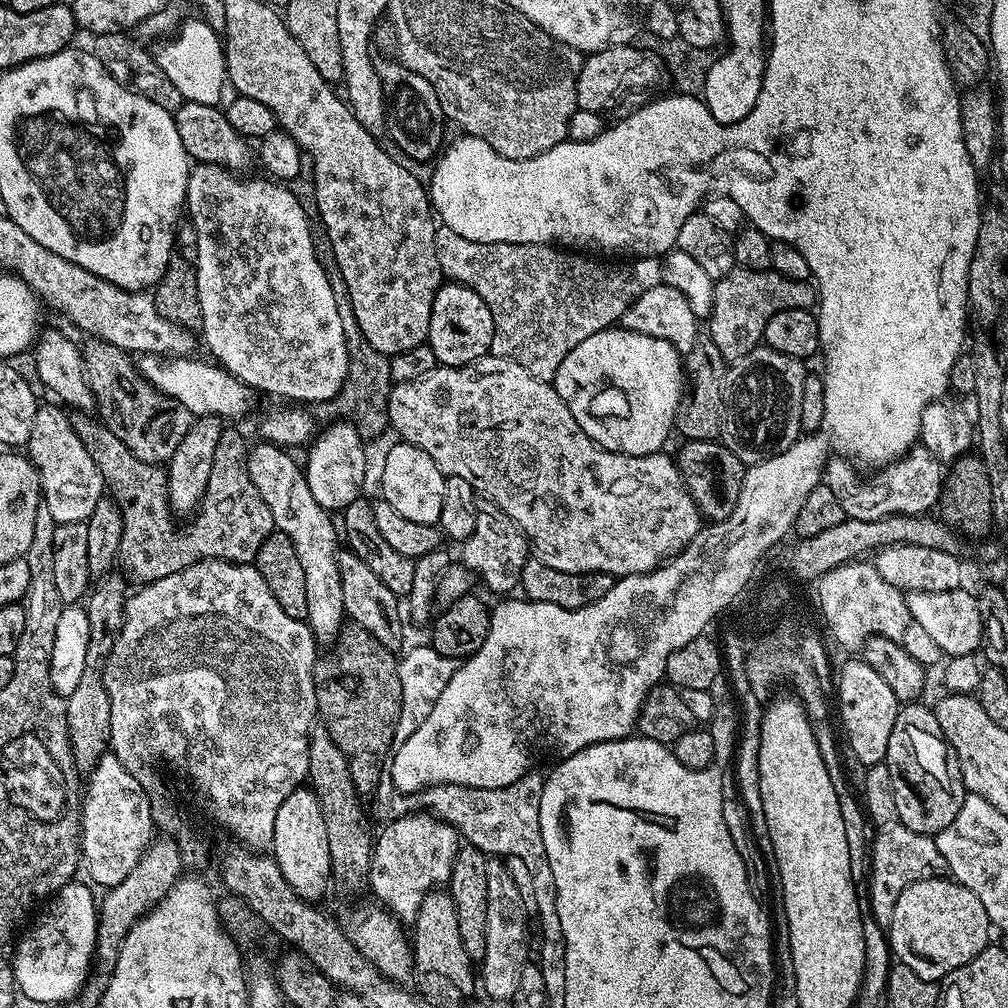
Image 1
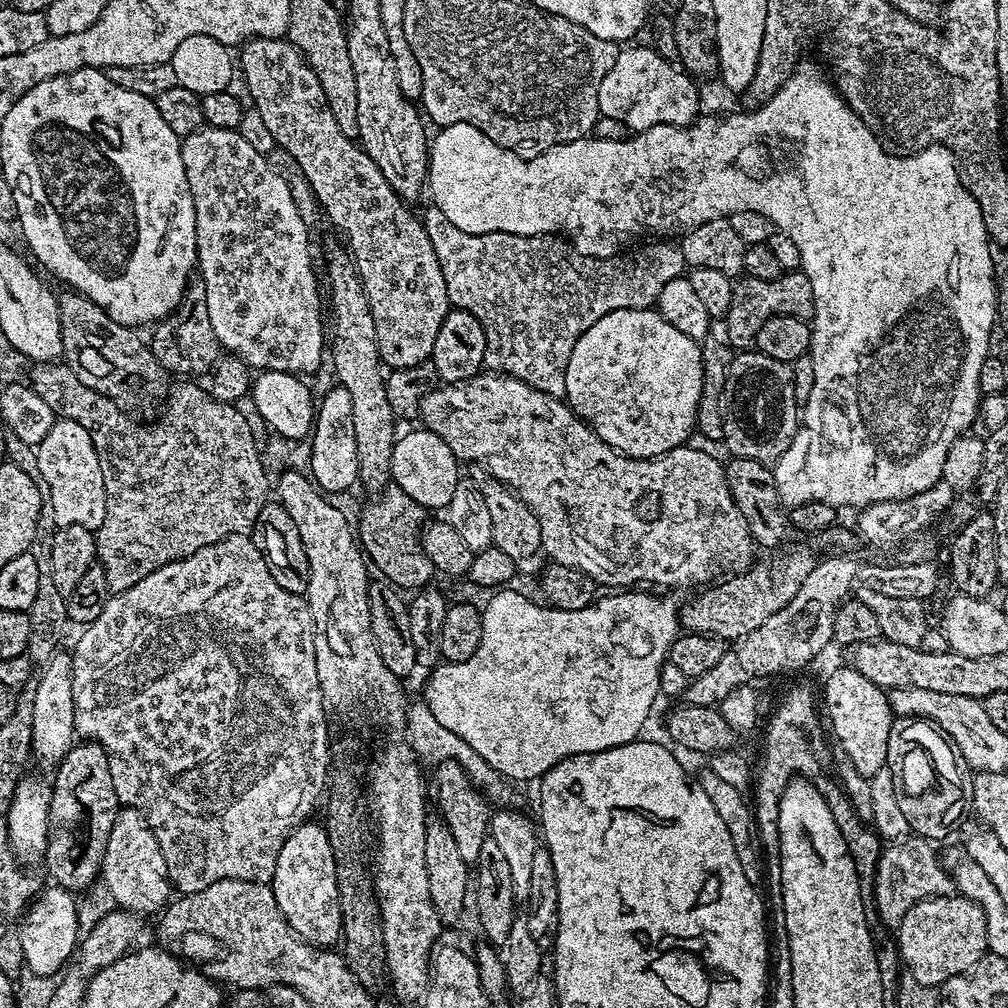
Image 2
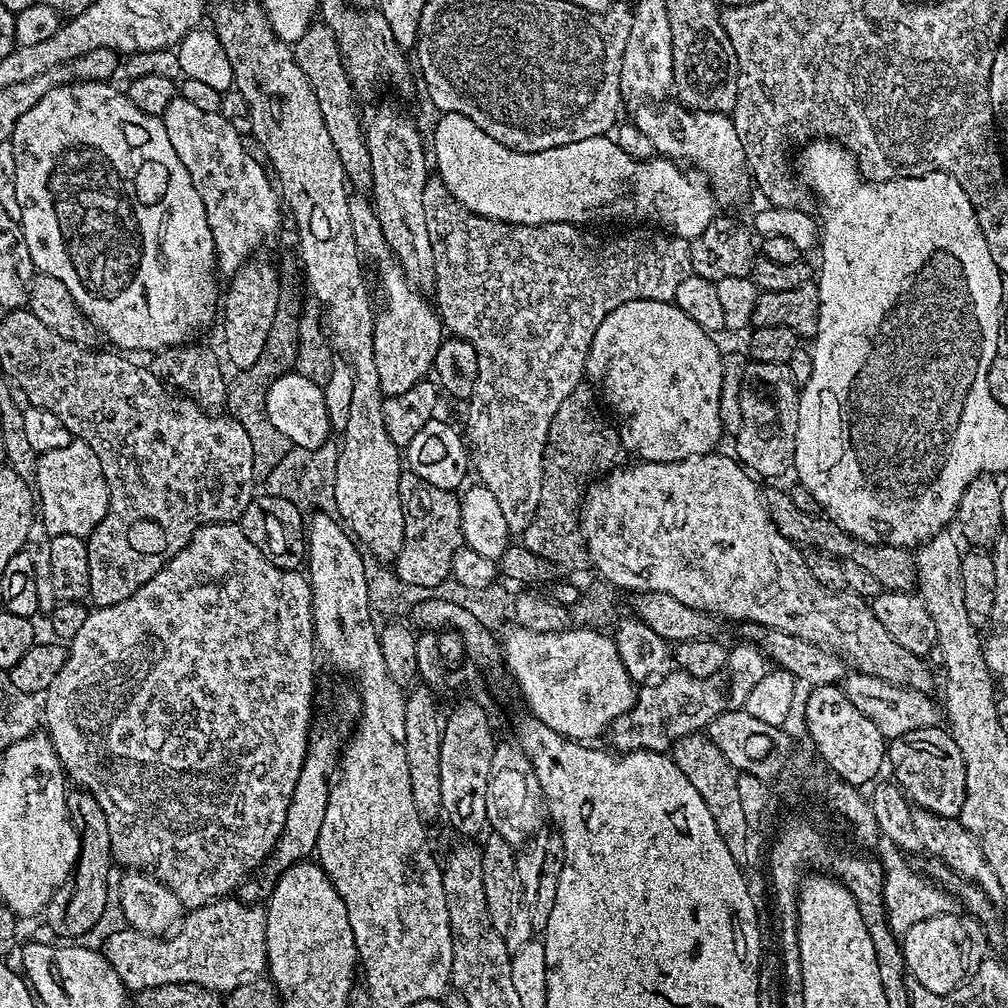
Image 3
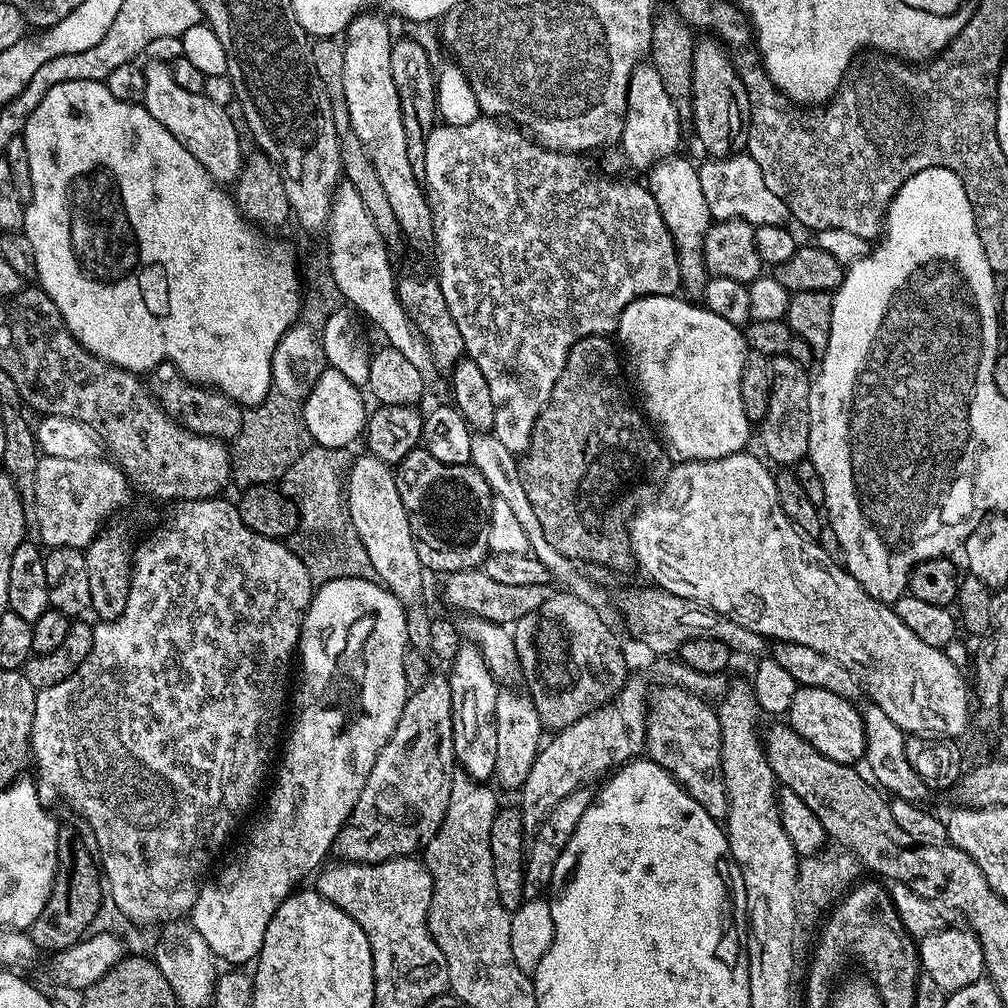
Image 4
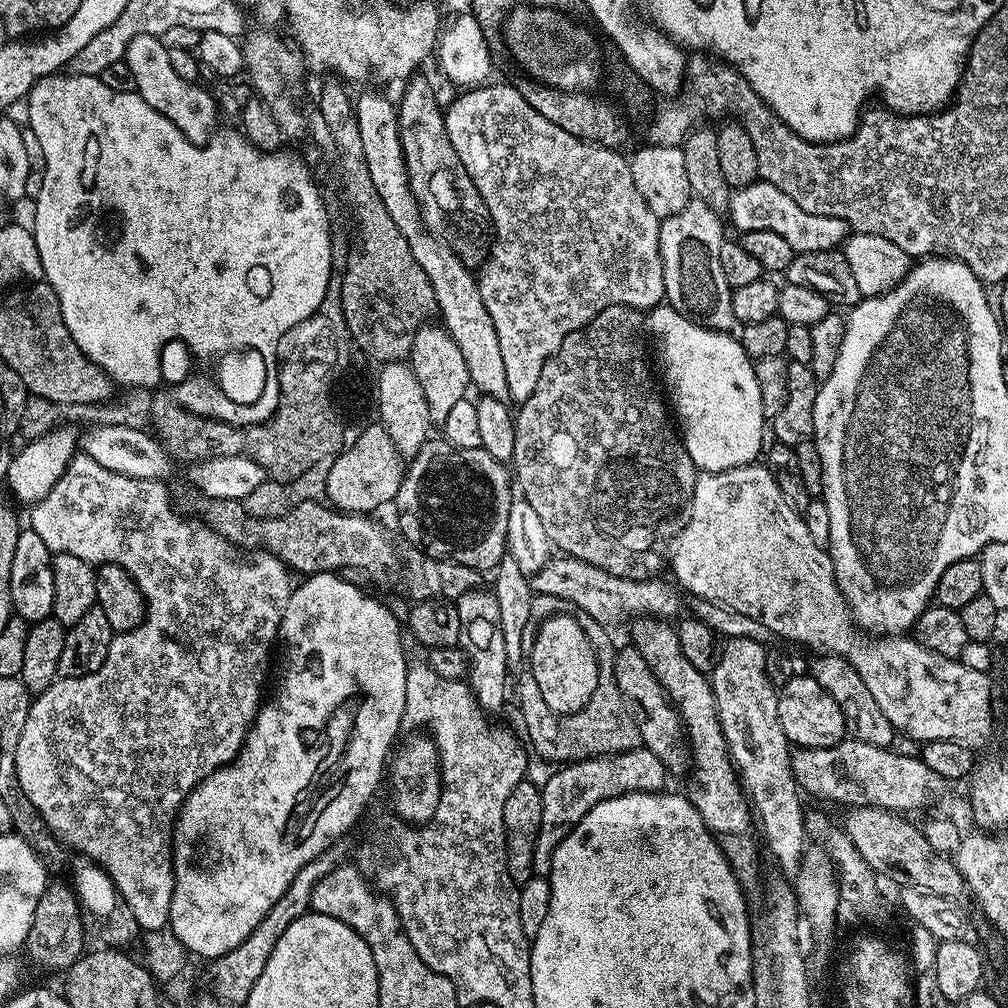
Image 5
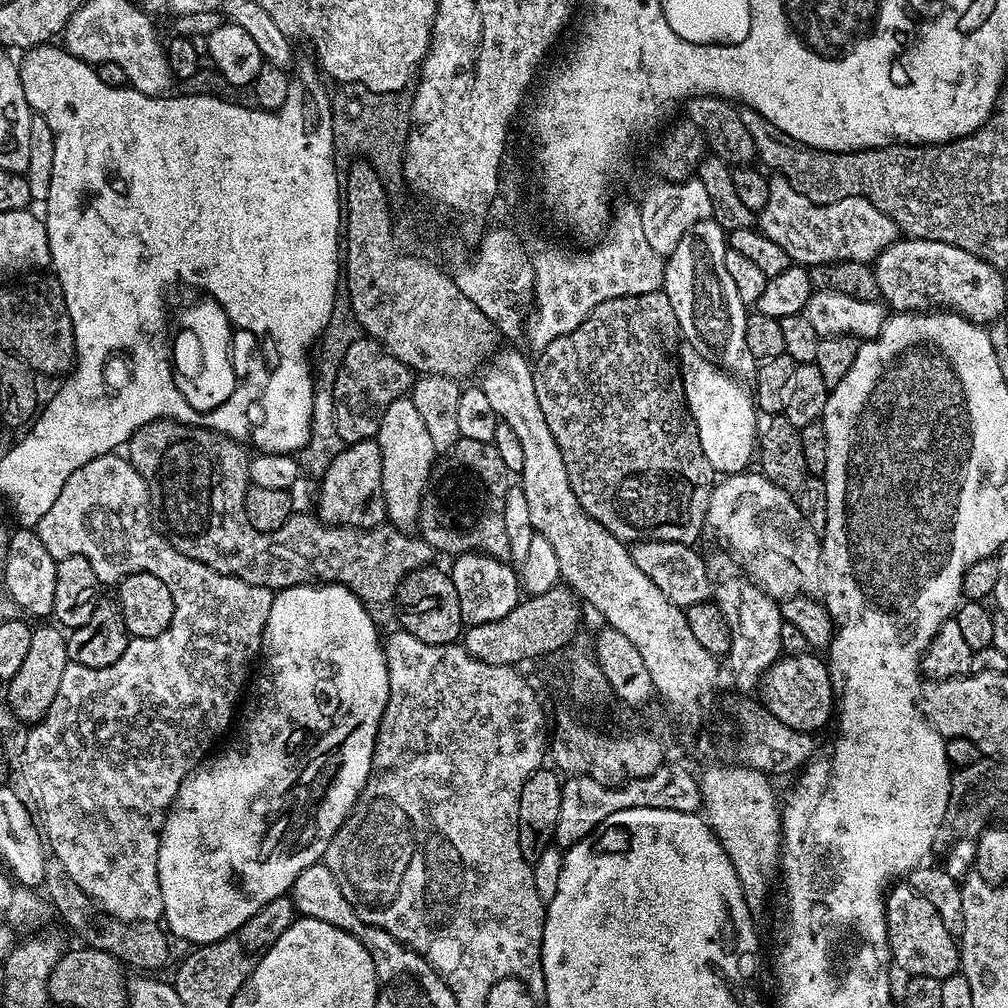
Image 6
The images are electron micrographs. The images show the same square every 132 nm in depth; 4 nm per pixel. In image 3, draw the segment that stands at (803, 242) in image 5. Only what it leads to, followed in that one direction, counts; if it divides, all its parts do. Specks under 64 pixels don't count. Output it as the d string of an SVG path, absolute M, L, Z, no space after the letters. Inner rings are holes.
M676 100L639 104L642 105L635 110L632 122L653 142L659 155L693 160L700 168L712 168L706 180L721 205L732 204L743 194L744 187L750 184L750 176L746 171L744 137L738 134L736 121L731 115L698 111Z

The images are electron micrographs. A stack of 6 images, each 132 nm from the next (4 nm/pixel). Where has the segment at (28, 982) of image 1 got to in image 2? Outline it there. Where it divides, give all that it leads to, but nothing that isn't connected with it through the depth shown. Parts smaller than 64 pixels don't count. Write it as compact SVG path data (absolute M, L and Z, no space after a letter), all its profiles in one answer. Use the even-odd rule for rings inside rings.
M48 886L28 904L18 927L24 963L34 974L55 976L72 959L82 932L76 900L77 897L66 889Z

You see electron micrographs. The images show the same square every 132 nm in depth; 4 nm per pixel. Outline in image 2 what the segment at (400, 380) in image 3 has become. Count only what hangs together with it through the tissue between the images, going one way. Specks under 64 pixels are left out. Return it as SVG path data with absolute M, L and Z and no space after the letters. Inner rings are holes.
M256 38L255 40L246 40L239 49L239 52L238 68L239 71L240 68L244 71L244 84L248 87L248 92L252 95L253 102L256 103L253 104L255 112L262 114L262 119L265 120L270 134L274 134L276 147L286 150L298 162L298 165L302 166L302 171L312 187L313 193L317 196L317 201L323 209L323 215L326 217L327 223L332 223L338 231L344 232L345 241L343 240L343 243L347 247L349 256L351 256L356 264L356 274L360 277L362 286L366 290L366 298L370 302L370 314L374 314L374 334L378 342L378 354L381 361L389 369L409 368L410 366L418 366L425 363L431 357L434 350L434 341L438 338L438 330L442 330L442 322L450 310L450 305L448 295L446 294L446 278L442 278L442 266L438 266L438 254L434 254L434 246L430 246L430 238L424 229L423 219L417 213L415 216L408 209L411 207L390 186L390 182L386 182L386 174L382 174L382 170L378 170L378 166L374 166L374 158L370 158L370 154L366 154L353 137L342 134L342 129L338 126L334 114L330 114L330 106L326 102L326 94L322 94L322 86L318 83L318 74L314 74L314 70L306 62L304 55L288 39Z

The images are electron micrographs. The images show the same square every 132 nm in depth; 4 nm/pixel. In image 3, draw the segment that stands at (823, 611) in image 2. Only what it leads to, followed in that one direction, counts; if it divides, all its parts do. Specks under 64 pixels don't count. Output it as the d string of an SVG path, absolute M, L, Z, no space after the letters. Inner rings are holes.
M733 643L728 649L726 666L710 674L710 678L694 678L685 672L673 670L660 680L645 683L637 691L632 709L607 729L606 740L620 754L638 751L667 753L681 737L707 729L708 723L718 718L718 714L741 711L750 690L754 690L754 685L769 670L768 657L755 644Z

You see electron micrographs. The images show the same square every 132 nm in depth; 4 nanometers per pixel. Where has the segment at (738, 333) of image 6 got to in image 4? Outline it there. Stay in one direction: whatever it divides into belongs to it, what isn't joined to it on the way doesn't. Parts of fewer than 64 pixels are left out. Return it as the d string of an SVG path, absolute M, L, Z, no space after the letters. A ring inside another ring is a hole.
M673 154L667 160L660 160L652 165L647 173L646 187L651 192L654 202L658 202L658 210L668 227L668 233L676 244L678 254L678 274L683 295L688 298L700 298L704 295L710 273L702 246L708 233L708 227L713 224L712 215L706 206L706 198L702 195L702 184L697 165L683 160L680 154Z

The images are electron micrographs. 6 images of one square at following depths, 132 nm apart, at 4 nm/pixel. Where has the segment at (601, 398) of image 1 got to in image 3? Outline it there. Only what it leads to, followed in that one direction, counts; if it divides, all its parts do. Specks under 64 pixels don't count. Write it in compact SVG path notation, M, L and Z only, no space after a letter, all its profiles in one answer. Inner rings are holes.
M631 300L602 318L602 326L598 326L594 342L590 342L584 370L610 412L612 407L625 453L633 452L649 464L669 464L691 456L706 456L715 449L712 447L726 432L720 414L724 356L712 340L715 339L694 318L682 314L676 303L667 300Z

